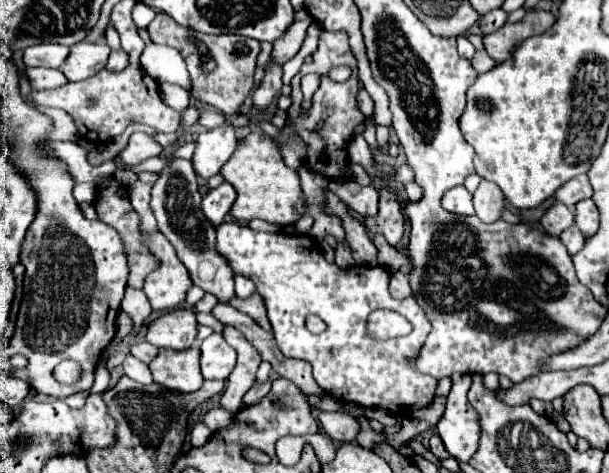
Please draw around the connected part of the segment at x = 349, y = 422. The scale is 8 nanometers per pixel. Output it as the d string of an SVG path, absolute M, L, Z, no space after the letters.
M342 410L340 412L320 412L318 420L322 422L324 432L334 442L354 442L360 432L360 422Z

